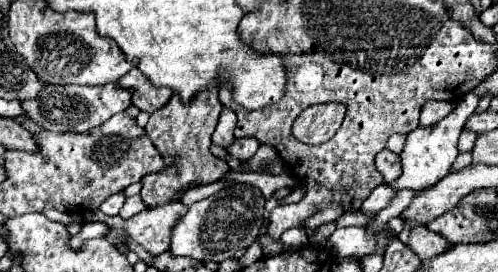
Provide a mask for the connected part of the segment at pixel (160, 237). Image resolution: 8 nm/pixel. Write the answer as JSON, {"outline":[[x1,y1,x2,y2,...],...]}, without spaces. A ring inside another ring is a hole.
{"outline":[[182,202,164,204,158,208,148,208,136,214,130,220,122,220,120,216,107,216,99,209,84,213,86,222,104,222,109,226,122,226,134,242,144,246,150,256,160,256,170,246,170,230,178,224,178,218,186,214,186,206]]}

